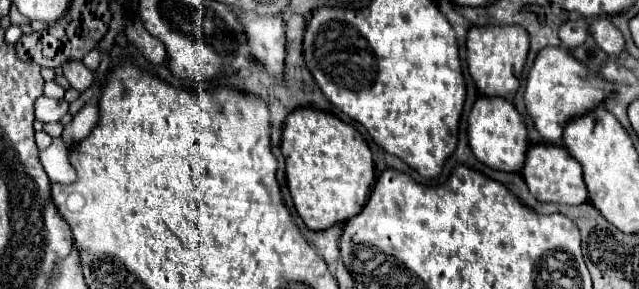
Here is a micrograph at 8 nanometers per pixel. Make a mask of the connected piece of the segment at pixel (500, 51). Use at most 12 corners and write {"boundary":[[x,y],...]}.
{"boundary":[[471,27],[481,95],[513,97],[529,53],[523,27]]}

